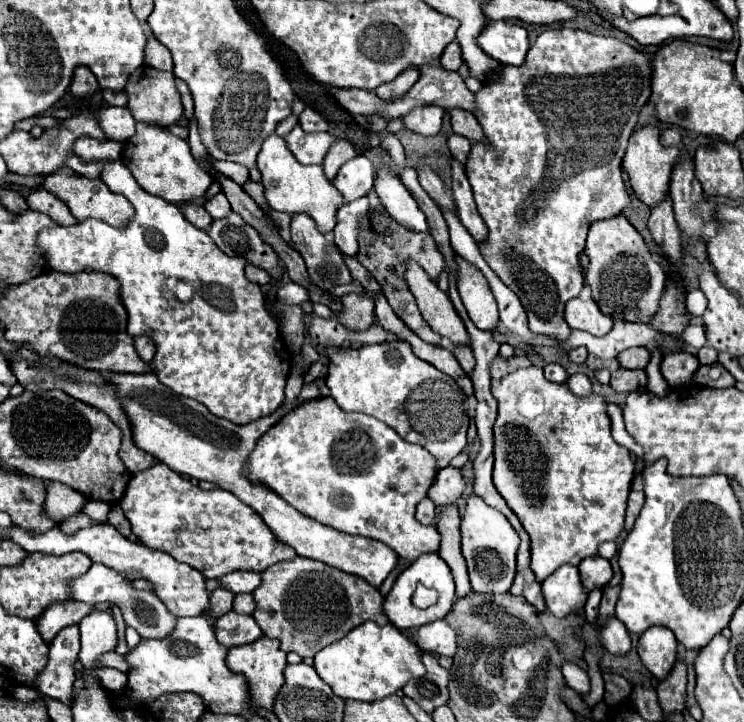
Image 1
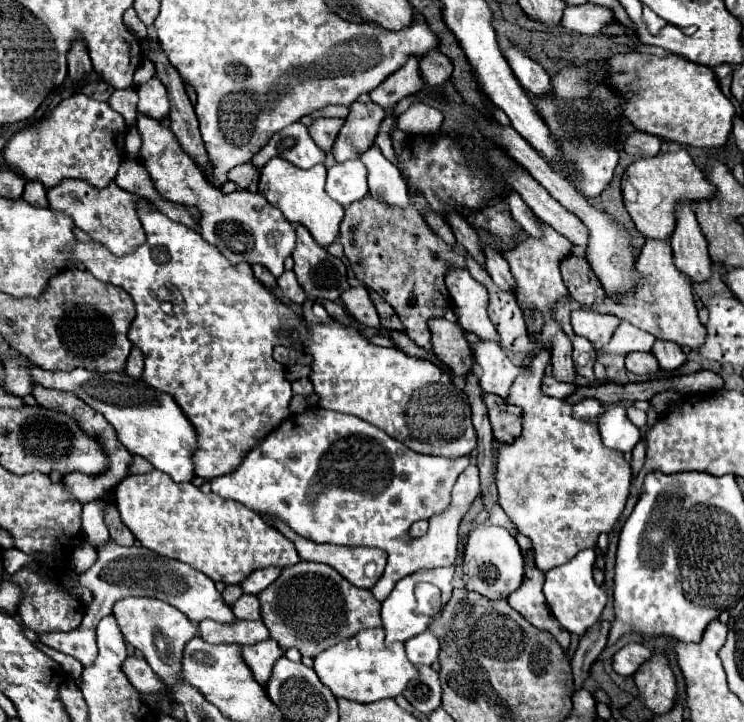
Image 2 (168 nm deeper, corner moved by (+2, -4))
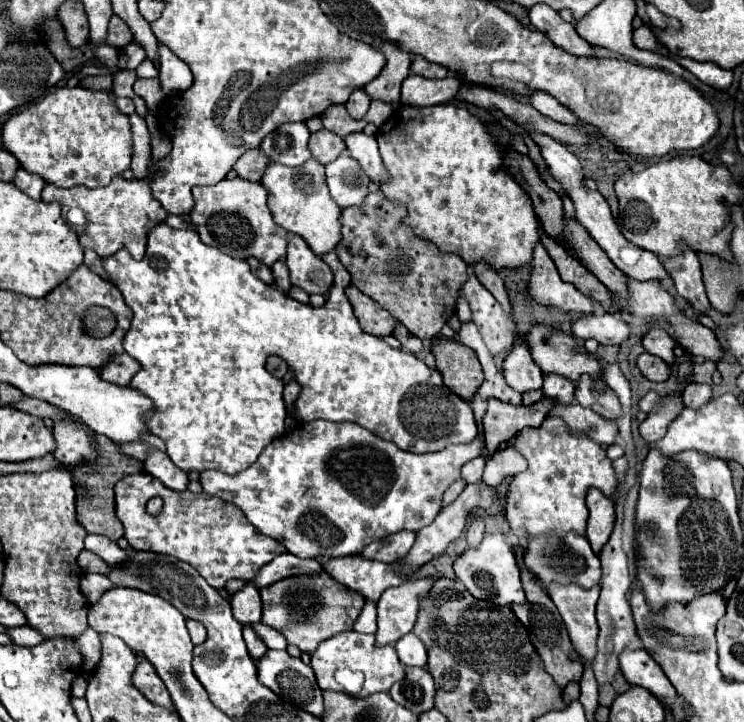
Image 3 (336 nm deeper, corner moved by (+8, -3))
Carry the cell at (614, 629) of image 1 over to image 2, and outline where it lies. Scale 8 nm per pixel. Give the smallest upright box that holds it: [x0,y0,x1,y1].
[613,644,651,676]

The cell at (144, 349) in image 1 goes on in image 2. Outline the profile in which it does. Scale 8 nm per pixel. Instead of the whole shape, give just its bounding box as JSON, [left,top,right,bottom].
[125,346,145,378]

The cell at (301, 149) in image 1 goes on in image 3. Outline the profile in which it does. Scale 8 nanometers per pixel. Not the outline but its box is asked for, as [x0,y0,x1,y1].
[261,123,311,167]

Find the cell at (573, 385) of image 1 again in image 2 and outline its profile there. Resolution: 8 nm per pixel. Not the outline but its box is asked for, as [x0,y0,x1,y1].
[573,398,603,420]

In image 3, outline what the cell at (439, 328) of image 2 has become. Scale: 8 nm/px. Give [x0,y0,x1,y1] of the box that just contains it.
[431,341,483,401]

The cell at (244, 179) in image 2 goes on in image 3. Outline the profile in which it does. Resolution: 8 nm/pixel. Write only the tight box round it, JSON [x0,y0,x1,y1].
[233,149,271,181]

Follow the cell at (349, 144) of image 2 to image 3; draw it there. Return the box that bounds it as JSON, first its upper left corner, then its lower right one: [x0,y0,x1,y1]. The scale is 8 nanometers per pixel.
[345,89,371,119]

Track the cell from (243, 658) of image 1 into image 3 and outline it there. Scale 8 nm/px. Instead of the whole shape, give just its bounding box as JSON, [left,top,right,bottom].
[243,625,267,659]

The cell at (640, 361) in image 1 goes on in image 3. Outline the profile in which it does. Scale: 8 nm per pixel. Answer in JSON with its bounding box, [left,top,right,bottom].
[637,353,671,383]

